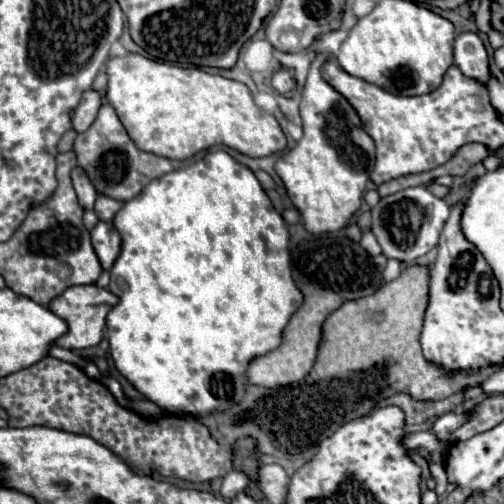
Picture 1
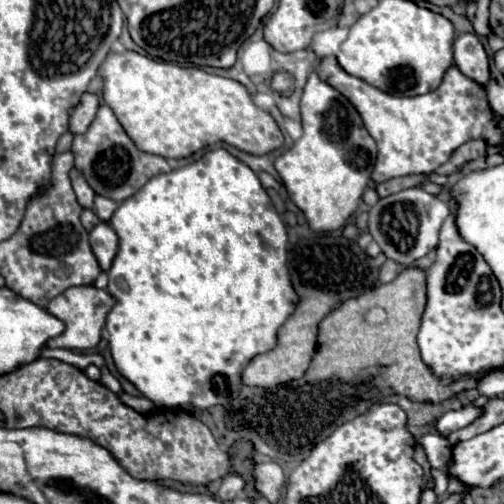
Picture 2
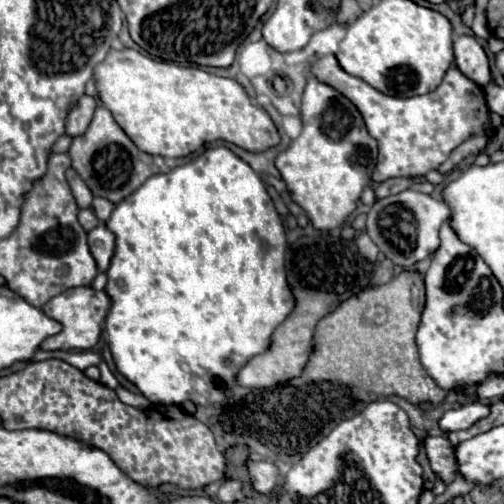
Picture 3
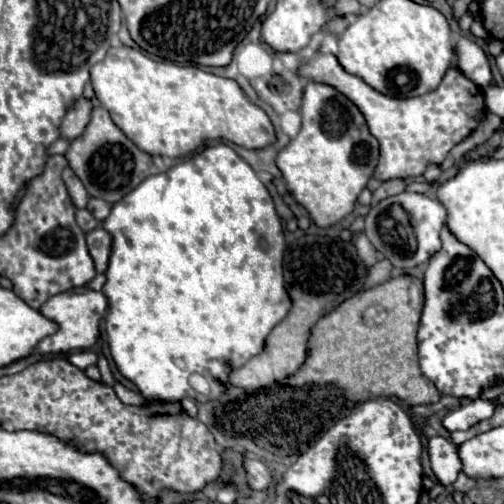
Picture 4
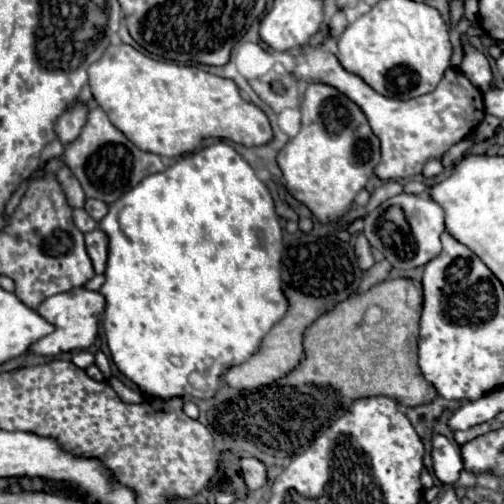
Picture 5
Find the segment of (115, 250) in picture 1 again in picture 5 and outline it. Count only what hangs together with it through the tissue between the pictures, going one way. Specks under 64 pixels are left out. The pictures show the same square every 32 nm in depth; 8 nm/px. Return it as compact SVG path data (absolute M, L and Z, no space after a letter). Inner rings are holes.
M92 230L88 234L84 234L84 242L86 242L86 252L92 260L94 272L102 274L106 270L106 258L108 258L108 238L102 230Z

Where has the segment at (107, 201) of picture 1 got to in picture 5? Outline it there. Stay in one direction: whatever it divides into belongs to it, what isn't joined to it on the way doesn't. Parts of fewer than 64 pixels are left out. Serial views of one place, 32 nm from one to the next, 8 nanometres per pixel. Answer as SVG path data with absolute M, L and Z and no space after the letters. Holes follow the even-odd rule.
M88 198L86 202L84 202L84 210L96 220L96 222L100 222L104 216L106 216L106 212L108 212L108 206L102 202L102 200L94 200L94 198Z

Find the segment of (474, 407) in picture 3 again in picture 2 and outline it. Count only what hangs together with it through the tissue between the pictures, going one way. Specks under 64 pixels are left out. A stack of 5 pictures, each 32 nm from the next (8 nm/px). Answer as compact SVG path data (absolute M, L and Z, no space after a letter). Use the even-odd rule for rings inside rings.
M464 406L460 410L450 410L436 422L436 428L442 436L448 436L450 432L472 424L482 414L484 414L484 410L480 406Z

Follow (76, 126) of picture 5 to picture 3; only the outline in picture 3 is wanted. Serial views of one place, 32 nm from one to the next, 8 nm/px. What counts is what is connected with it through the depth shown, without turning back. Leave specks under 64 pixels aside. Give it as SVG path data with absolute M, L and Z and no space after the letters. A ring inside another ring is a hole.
M82 96L82 98L76 102L76 106L68 112L68 116L66 116L66 124L64 124L66 132L64 132L64 134L70 136L70 138L84 134L86 128L88 128L88 124L90 124L90 120L92 120L94 108L96 108L94 98Z

